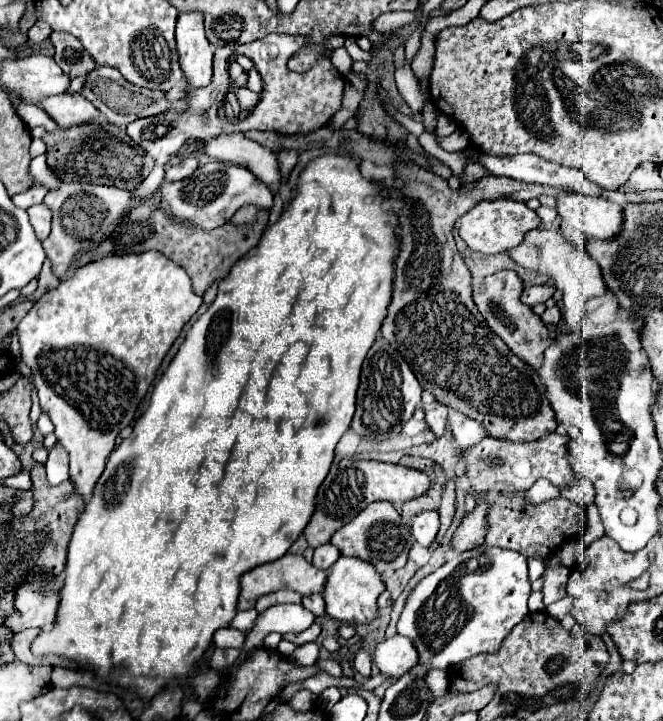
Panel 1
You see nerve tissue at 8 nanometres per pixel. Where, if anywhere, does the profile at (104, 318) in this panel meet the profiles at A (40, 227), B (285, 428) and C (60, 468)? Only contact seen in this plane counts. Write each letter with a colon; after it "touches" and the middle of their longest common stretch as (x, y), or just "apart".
A: apart
B: touches (101, 474)
C: touches (68, 455)

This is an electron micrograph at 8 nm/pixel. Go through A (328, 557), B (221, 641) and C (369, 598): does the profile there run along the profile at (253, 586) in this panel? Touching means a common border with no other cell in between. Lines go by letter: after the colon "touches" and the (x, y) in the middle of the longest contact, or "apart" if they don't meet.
A: touches (317, 567)
B: apart
C: touches (325, 581)

